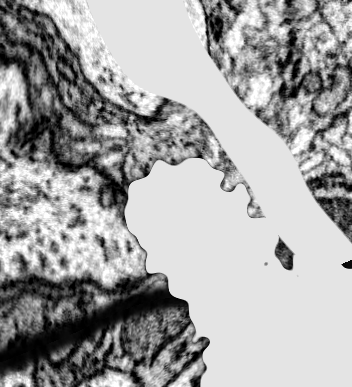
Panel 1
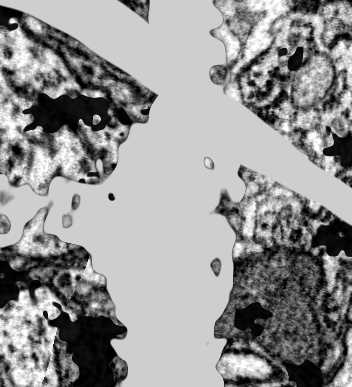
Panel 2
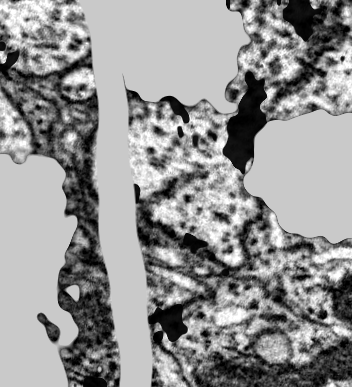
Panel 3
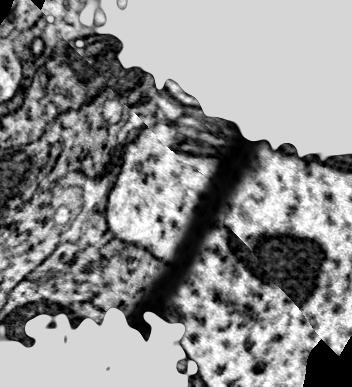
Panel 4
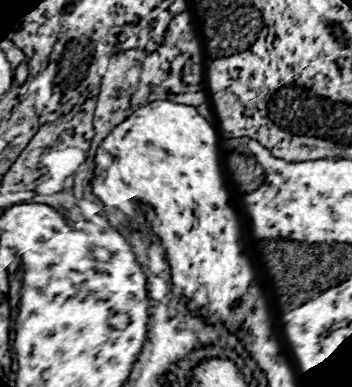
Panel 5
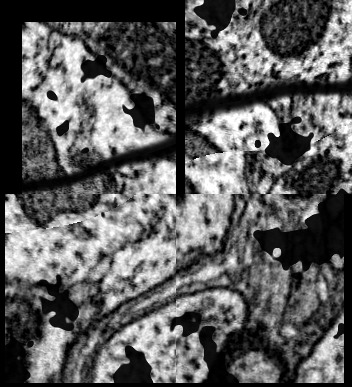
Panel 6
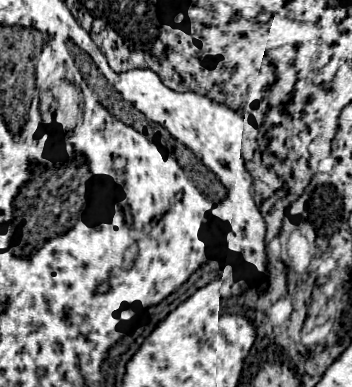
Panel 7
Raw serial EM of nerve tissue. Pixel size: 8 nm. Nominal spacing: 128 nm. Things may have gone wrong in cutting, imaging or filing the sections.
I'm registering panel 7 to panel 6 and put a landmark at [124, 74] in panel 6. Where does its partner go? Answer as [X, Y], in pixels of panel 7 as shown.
[82, 18]

